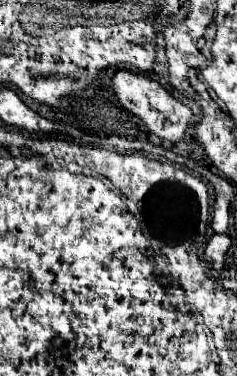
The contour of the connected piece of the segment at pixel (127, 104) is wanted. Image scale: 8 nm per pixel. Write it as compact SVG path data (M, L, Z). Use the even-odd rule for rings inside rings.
M116 71L112 77L112 91L118 103L126 111L130 111L132 115L136 115L138 119L146 123L150 133L158 135L160 139L168 139L168 141L184 139L184 131L188 129L188 121L192 119L192 113L184 103L176 101L170 95L170 91L166 91L158 81L144 77L140 73L132 73L132 71Z

